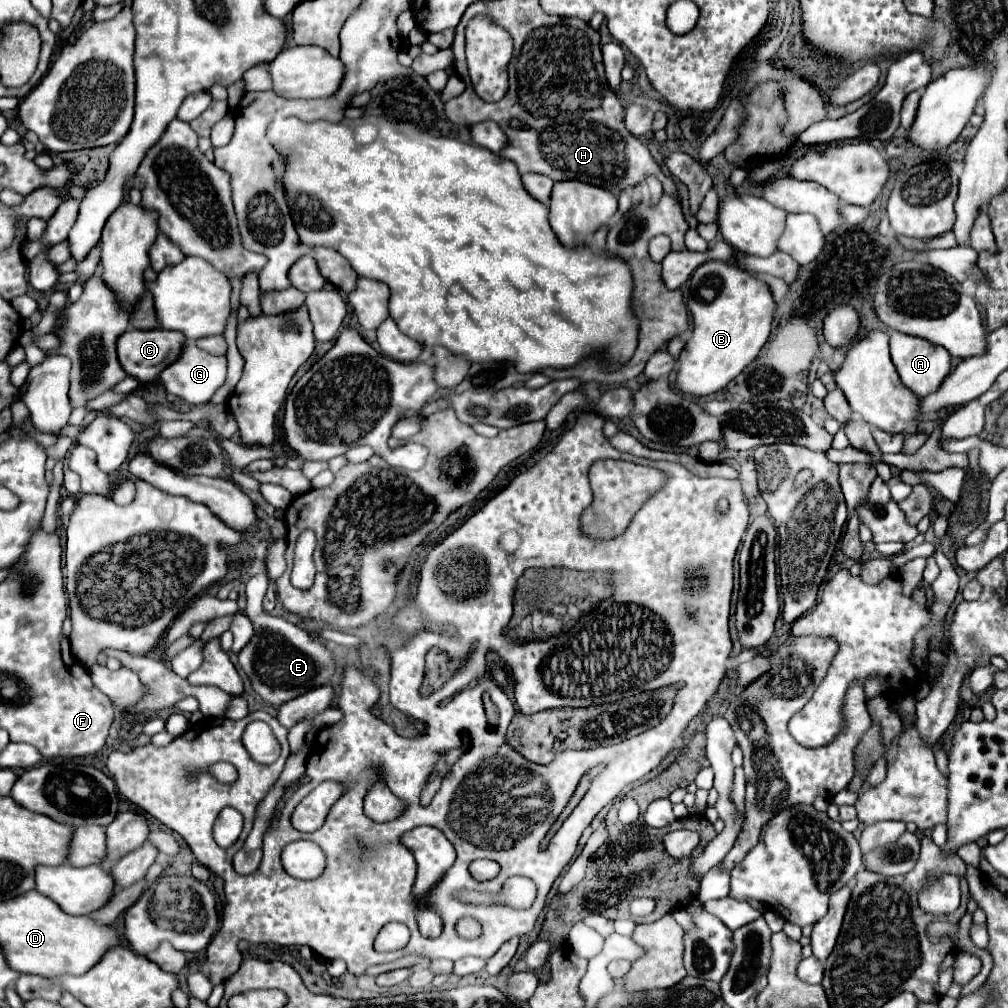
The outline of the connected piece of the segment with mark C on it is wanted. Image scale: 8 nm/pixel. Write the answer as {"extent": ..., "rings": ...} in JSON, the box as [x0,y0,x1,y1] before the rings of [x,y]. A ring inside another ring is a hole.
{"extent":[117,328,185,382],"rings":[[[161,328],[153,330],[127,330],[117,338],[117,358],[121,368],[137,378],[139,382],[153,382],[167,364],[171,364],[171,356],[179,356],[179,348],[183,346],[185,338],[181,332],[167,332]]]}

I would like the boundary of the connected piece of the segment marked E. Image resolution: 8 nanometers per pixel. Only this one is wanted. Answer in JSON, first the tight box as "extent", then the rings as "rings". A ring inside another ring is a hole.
{"extent":[239,574,335,706],"rings":[[[257,574],[247,582],[247,604],[241,614],[245,614],[251,620],[255,634],[249,640],[249,644],[239,652],[239,664],[243,664],[243,670],[247,672],[255,692],[269,704],[279,706],[295,696],[301,696],[311,688],[327,684],[335,672],[335,662],[331,658],[331,652],[325,646],[321,646],[321,642],[313,638],[309,632],[279,616],[271,616],[269,612],[265,612],[261,606],[265,592],[265,574]]]}

